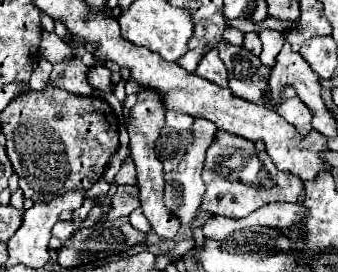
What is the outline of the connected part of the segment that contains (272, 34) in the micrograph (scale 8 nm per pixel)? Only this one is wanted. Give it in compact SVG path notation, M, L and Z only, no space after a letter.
M263 29L259 33L259 39L263 43L263 51L259 55L259 59L263 61L263 65L269 65L273 67L275 65L275 57L277 53L281 51L283 43L285 43L285 37L281 31L275 31L275 29Z

